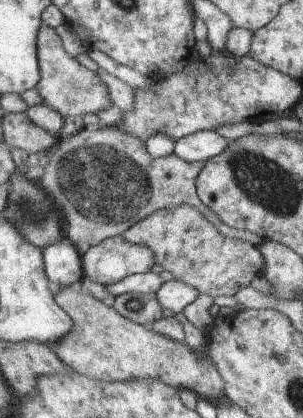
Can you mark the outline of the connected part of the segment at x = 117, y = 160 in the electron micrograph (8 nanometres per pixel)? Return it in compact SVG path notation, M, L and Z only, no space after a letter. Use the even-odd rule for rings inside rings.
M101 124L98 126L85 126L81 131L79 131L76 135L69 135L67 138L51 152L49 156L49 162L44 167L43 176L39 180L40 185L56 200L64 214L64 229L66 230L66 236L73 242L74 246L77 248L78 252L83 256L89 249L92 249L95 245L99 243L103 243L105 239L109 237L114 237L117 235L123 235L125 231L128 231L131 227L135 227L137 223L146 219L148 216L151 216L153 213L157 211L162 211L165 209L176 209L185 203L190 204L192 207L199 209L200 212L206 216L206 219L209 222L212 222L221 234L224 236L228 236L230 238L237 238L237 239L245 239L250 243L253 243L255 246L263 240L258 234L249 232L249 231L242 231L237 228L230 227L229 225L225 224L219 217L217 213L214 213L211 208L209 208L205 203L204 200L201 200L201 197L198 195L198 190L196 187L196 182L198 176L203 172L205 165L207 164L206 161L193 161L192 163L185 162L183 158L179 158L177 154L171 153L167 156L157 157L155 158L149 151L148 151L148 144L142 138L130 135L123 127L114 127L113 125L104 125Z

